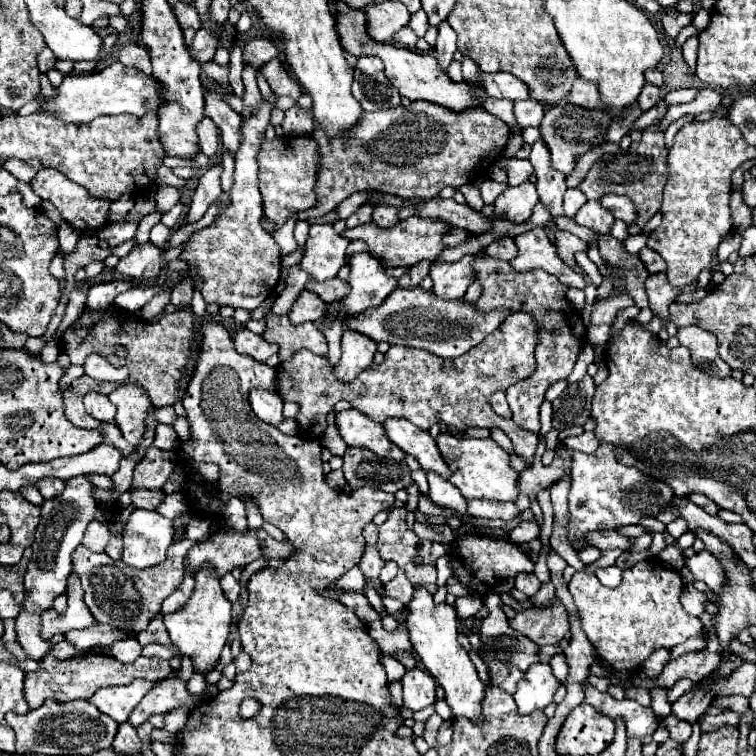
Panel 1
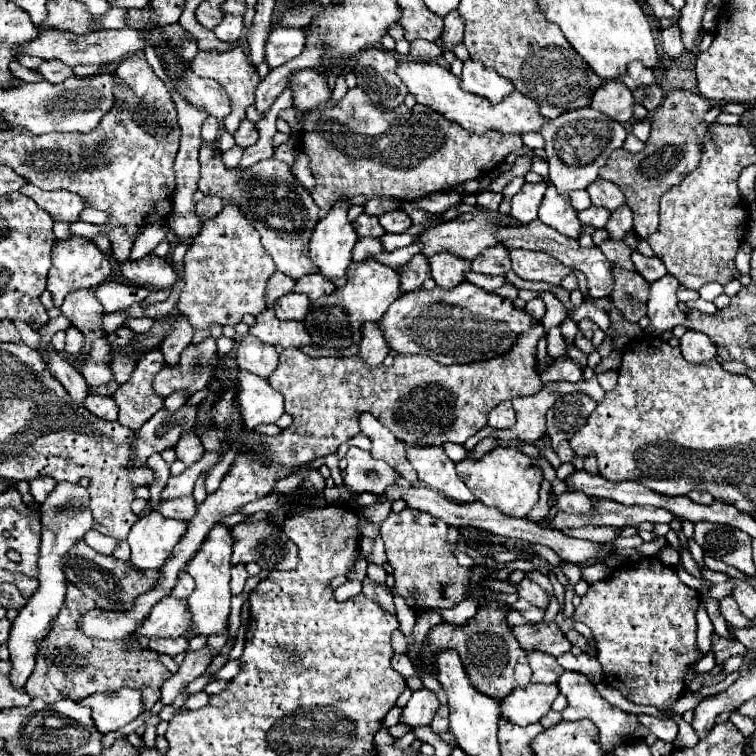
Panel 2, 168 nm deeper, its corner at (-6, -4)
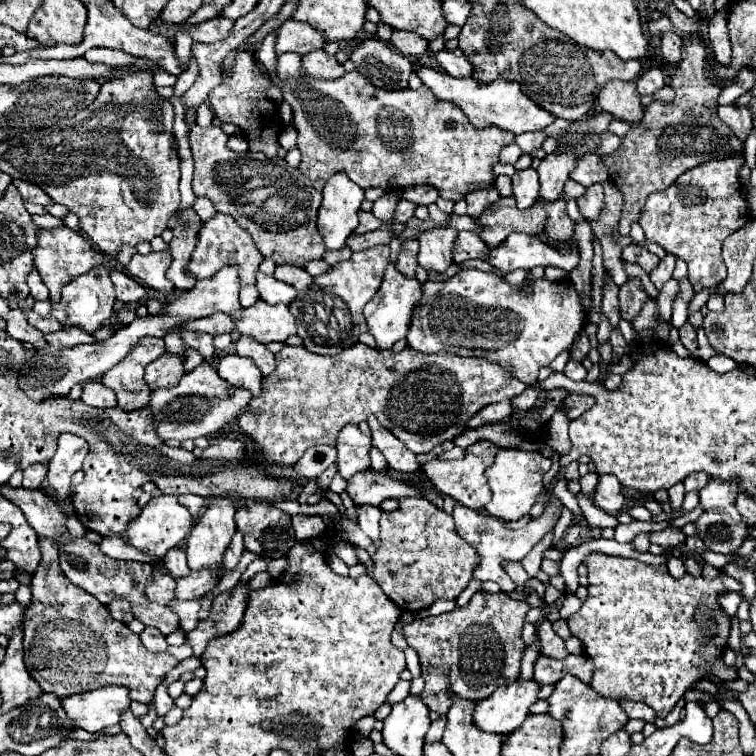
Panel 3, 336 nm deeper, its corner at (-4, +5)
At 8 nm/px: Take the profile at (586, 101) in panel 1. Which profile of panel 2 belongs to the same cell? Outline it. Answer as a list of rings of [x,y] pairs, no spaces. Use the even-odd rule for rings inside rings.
[[[619,80],[605,82],[601,88],[597,88],[591,100],[591,106],[595,110],[603,112],[605,116],[621,124],[627,124],[633,120],[633,104],[635,100],[631,96],[631,90]]]

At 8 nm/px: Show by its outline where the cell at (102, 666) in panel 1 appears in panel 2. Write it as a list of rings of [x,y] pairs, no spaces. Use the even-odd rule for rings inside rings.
[[[67,584],[67,594],[65,594],[65,604],[57,618],[53,620],[53,626],[49,634],[39,642],[37,650],[37,664],[33,674],[29,676],[25,684],[25,692],[31,698],[41,698],[45,704],[55,704],[61,698],[69,700],[83,700],[95,692],[117,692],[119,688],[137,688],[143,692],[143,710],[151,710],[157,700],[161,698],[161,684],[171,678],[171,672],[157,660],[157,652],[149,648],[141,648],[139,644],[129,644],[123,640],[113,642],[113,640],[99,640],[85,636],[79,630],[79,618],[87,614],[89,610],[95,608],[95,602],[89,600],[79,588],[73,588],[73,584]],[[57,648],[75,650],[83,654],[83,666],[63,666],[55,662]]]

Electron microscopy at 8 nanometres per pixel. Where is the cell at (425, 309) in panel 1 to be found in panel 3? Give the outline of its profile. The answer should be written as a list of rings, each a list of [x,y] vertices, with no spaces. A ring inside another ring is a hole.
[[[461,269],[447,281],[423,283],[423,295],[415,305],[411,327],[407,331],[407,345],[423,353],[449,351],[463,357],[485,357],[499,361],[503,365],[511,365],[511,371],[515,371],[513,375],[517,379],[525,381],[527,385],[535,385],[539,369],[547,367],[563,349],[571,347],[585,321],[587,313],[581,307],[579,295],[571,281],[551,283],[547,279],[539,279],[533,287],[533,293],[525,295],[525,291],[513,291],[501,275],[483,273],[479,269]]]

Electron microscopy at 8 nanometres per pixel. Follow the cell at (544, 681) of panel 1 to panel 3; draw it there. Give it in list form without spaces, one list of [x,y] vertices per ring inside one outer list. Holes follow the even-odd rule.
[[[515,681],[499,687],[491,697],[477,701],[473,721],[489,733],[511,733],[529,715],[529,707],[539,699],[539,683]]]

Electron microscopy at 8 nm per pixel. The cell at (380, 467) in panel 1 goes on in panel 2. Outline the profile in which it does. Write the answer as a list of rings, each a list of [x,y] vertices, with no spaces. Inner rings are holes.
[[[351,446],[347,452],[343,484],[339,486],[343,496],[337,502],[347,504],[353,494],[361,492],[383,492],[397,478],[397,472],[393,472],[393,468],[389,468],[385,462],[375,460],[369,452]]]

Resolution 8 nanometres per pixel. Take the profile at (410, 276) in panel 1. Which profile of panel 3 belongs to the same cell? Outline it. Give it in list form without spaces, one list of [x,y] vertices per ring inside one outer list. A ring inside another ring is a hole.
[[[411,239],[411,241],[407,241],[401,247],[401,253],[399,253],[399,259],[397,259],[397,269],[403,275],[407,275],[409,279],[415,277],[415,269],[419,267],[419,263],[417,263],[417,251],[419,251],[419,241]]]

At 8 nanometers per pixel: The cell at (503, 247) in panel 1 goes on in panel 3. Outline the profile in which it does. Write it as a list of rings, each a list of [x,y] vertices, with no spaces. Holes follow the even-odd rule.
[[[461,231],[455,241],[453,261],[463,263],[467,259],[487,259],[487,245],[479,239],[477,233]]]

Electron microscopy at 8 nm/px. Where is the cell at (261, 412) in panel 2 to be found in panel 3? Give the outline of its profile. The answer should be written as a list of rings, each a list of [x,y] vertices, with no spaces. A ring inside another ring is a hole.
[[[225,355],[217,363],[217,373],[221,379],[225,379],[233,387],[243,387],[251,391],[251,395],[259,395],[263,391],[263,377],[259,375],[259,369],[255,363],[247,357],[239,355]]]

